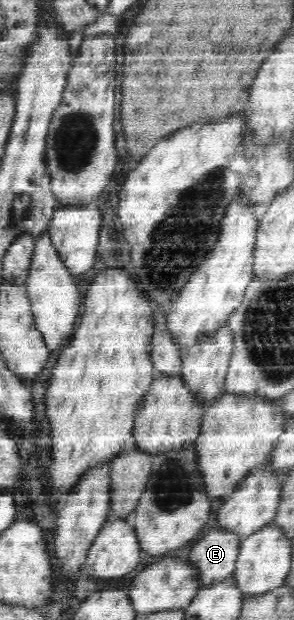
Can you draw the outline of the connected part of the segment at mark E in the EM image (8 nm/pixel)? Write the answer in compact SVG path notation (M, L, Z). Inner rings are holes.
M221 525L206 529L202 538L196 541L189 553L189 559L200 571L203 585L220 582L226 577L233 576L242 540L242 535Z

